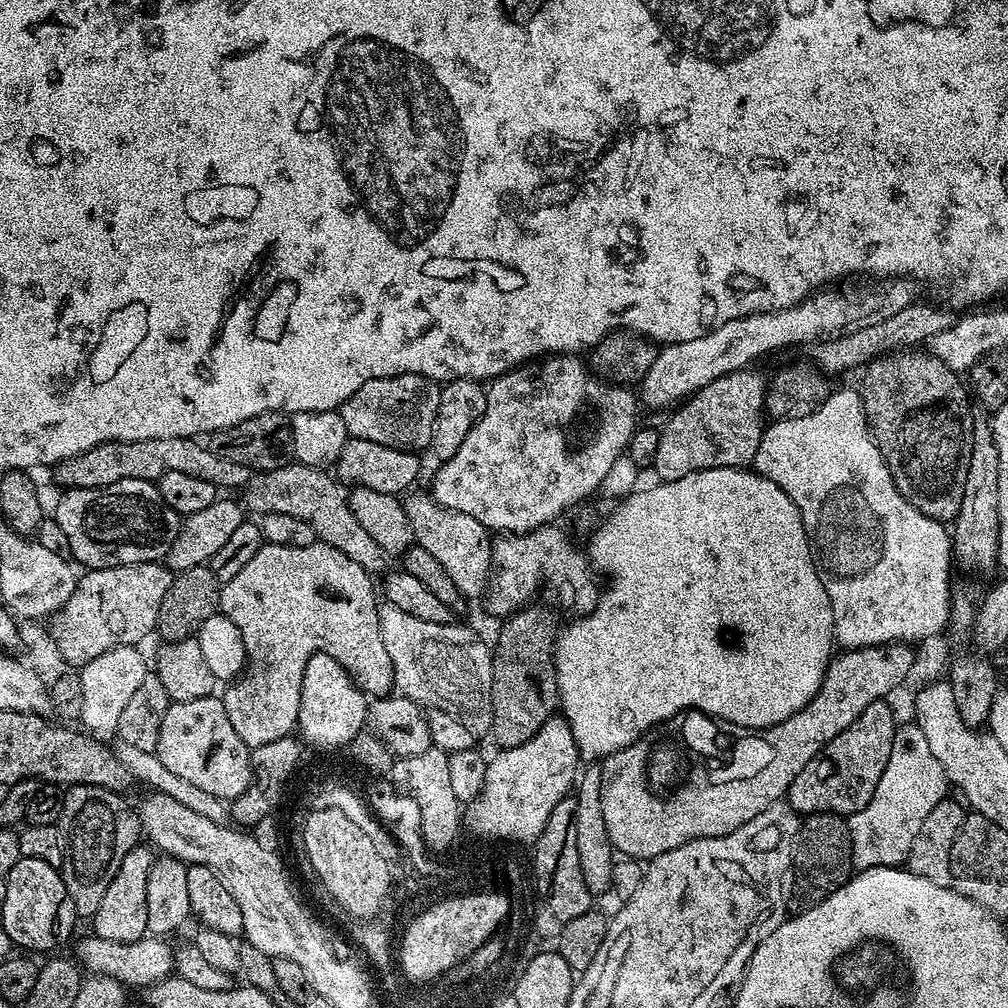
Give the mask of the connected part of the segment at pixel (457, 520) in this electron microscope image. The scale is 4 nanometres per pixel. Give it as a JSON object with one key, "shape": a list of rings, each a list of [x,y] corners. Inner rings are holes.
{"shape":[[[427,491],[415,492],[407,497],[409,500],[403,501],[406,518],[410,518],[415,543],[427,550],[437,562],[442,562],[446,574],[450,574],[454,586],[458,586],[458,590],[465,598],[483,597],[487,593],[494,571],[493,541],[488,540],[489,529],[484,528],[482,522],[478,522],[478,518],[470,518],[470,514],[442,507]]]}

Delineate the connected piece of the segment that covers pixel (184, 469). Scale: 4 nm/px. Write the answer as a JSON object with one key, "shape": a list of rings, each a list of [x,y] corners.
{"shape":[[[150,438],[149,440],[112,440],[109,444],[99,444],[82,455],[63,460],[55,465],[56,480],[61,489],[70,488],[105,488],[114,482],[122,482],[126,478],[157,481],[162,474],[170,474],[170,470],[179,470],[181,474],[190,474],[194,478],[206,478],[206,482],[216,485],[217,489],[239,488],[244,490],[253,483],[253,469],[238,462],[230,462],[226,458],[218,458],[211,447],[200,445],[196,438]]]}

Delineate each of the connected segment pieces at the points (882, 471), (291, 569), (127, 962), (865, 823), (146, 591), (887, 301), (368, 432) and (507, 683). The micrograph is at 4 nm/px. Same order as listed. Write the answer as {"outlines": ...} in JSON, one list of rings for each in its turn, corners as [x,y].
{"outlines":[[[[844,388],[841,392],[840,389],[833,391],[831,396],[819,401],[815,407],[803,414],[789,416],[786,420],[772,420],[765,427],[760,439],[754,468],[761,476],[777,484],[792,499],[794,506],[798,506],[798,514],[802,514],[802,524],[806,526],[808,540],[812,543],[816,566],[820,570],[820,577],[826,586],[826,594],[832,603],[834,640],[841,649],[865,648],[875,644],[897,642],[919,642],[931,636],[939,636],[949,627],[952,619],[952,593],[954,591],[954,585],[952,585],[954,557],[949,529],[941,521],[922,514],[922,510],[913,506],[894,486],[894,478],[878,450],[872,431],[868,429],[868,419],[864,413],[864,397],[857,389],[856,392],[852,388]]],[[[265,542],[258,550],[258,554],[254,554],[254,558],[250,558],[250,562],[246,562],[246,566],[242,566],[242,570],[238,570],[238,574],[234,574],[234,578],[223,581],[220,590],[219,615],[230,618],[230,622],[234,622],[236,632],[242,634],[246,663],[244,671],[240,673],[239,677],[227,685],[228,693],[223,693],[222,699],[226,706],[226,718],[230,718],[230,726],[234,726],[234,731],[238,733],[238,738],[243,744],[247,744],[249,749],[257,748],[258,746],[262,746],[263,743],[273,742],[274,739],[287,736],[296,728],[296,719],[298,718],[298,710],[300,709],[300,695],[302,694],[302,678],[306,674],[306,662],[310,662],[310,658],[315,652],[330,654],[330,658],[338,661],[352,675],[353,682],[364,693],[388,694],[393,691],[394,666],[390,662],[390,654],[386,654],[386,645],[382,643],[378,592],[377,589],[376,592],[372,589],[372,580],[373,577],[370,573],[362,566],[358,566],[358,562],[346,558],[346,554],[342,554],[342,550],[334,550],[334,546],[330,546],[329,544],[317,542],[310,546],[295,548],[294,546],[274,546]]],[[[87,934],[80,941],[77,939],[74,959],[85,973],[98,976],[109,976],[118,982],[122,982],[131,989],[140,988],[146,990],[149,985],[164,980],[174,972],[174,948],[168,945],[167,939],[156,934],[145,934],[141,940],[126,943],[125,940],[111,940],[110,938],[98,938],[95,934]]],[[[918,724],[899,725],[890,750],[890,762],[886,762],[886,770],[882,770],[882,779],[878,781],[878,790],[874,790],[874,798],[870,798],[862,810],[847,817],[853,869],[903,865],[910,854],[910,846],[914,846],[914,838],[918,838],[918,829],[922,822],[926,822],[926,814],[930,814],[930,810],[934,810],[934,806],[949,795],[948,790],[949,780],[934,758]]],[[[155,560],[85,571],[76,581],[74,594],[55,613],[56,625],[50,628],[52,643],[62,659],[83,666],[119,644],[139,645],[139,640],[156,628],[159,607],[173,577],[169,568]]],[[[892,282],[885,292],[863,292],[860,288],[844,288],[841,292],[836,290],[821,290],[807,296],[800,304],[783,308],[777,312],[759,312],[742,318],[734,318],[726,322],[721,328],[714,328],[703,332],[698,338],[690,338],[690,342],[666,344],[659,349],[654,360],[654,366],[646,370],[644,379],[638,384],[638,400],[641,405],[648,408],[668,408],[679,405],[693,396],[702,386],[710,386],[718,378],[731,372],[755,365],[759,356],[767,352],[776,352],[779,348],[788,348],[791,344],[815,345],[817,340],[831,340],[833,336],[843,336],[859,328],[882,322],[882,318],[890,318],[890,314],[898,314],[906,306],[910,306],[917,299],[916,292],[908,282]]],[[[406,374],[387,376],[358,386],[338,411],[353,440],[378,442],[382,446],[403,448],[405,452],[427,449],[434,434],[434,418],[438,418],[438,398],[441,385],[425,376]]],[[[533,602],[526,608],[507,617],[503,621],[504,624],[500,628],[500,637],[497,638],[496,644],[494,640],[494,647],[492,648],[492,731],[490,733],[491,739],[496,739],[500,743],[501,749],[513,748],[514,746],[522,746],[522,742],[530,742],[530,738],[534,738],[534,734],[538,734],[538,730],[542,730],[542,726],[551,718],[557,715],[558,705],[560,703],[560,691],[558,690],[558,678],[556,677],[556,637],[562,631],[562,623],[556,617],[556,612],[552,608],[547,608],[541,602]]]]}

